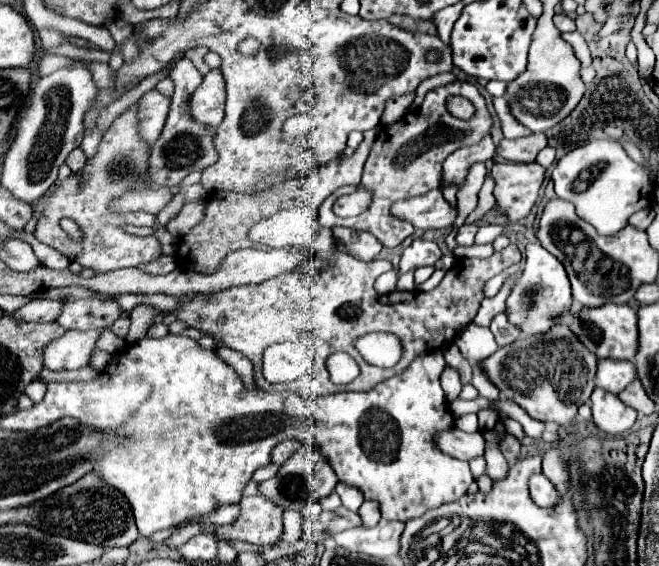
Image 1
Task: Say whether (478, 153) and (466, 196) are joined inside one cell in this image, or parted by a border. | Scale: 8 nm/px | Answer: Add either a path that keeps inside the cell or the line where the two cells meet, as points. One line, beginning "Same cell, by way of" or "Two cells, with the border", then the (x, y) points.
Two cells, with the border (459, 188), (463, 186), (464, 182), (466, 181), (467, 175), (469, 174), (469, 169), (474, 164), (480, 162), (485, 163)

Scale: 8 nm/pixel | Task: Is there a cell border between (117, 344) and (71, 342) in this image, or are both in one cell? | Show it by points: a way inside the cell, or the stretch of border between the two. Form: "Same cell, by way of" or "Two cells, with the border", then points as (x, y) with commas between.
Two cells, with the border (94, 349), (94, 347), (96, 346), (96, 341), (99, 339), (102, 331)

